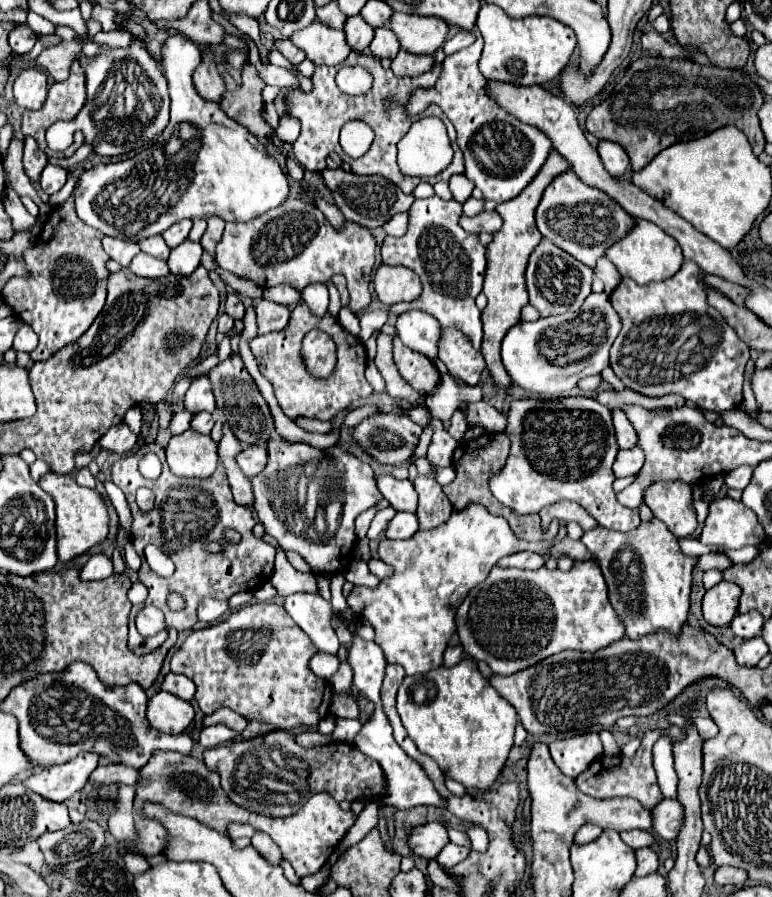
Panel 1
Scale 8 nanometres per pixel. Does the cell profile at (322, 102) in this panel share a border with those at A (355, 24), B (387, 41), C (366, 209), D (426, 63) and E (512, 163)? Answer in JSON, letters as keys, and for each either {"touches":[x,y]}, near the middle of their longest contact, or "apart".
{"A":{"touches":[359,51]},"B":{"touches":[373,56]},"C":{"touches":[382,177]},"D":{"touches":[410,76]},"E":{"touches":[420,88]}}

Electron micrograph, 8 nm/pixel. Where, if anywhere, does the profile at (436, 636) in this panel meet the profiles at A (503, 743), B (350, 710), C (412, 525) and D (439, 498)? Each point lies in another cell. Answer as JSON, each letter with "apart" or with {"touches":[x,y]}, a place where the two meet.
{"A":{"touches":[425,671]},"B":"apart","C":{"touches":[400,539]},"D":{"touches":[438,526]}}

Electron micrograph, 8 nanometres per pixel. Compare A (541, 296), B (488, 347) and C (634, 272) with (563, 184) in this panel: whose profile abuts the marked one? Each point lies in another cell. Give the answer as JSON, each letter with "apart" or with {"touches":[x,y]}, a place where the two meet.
{"A":{"touches":[568,252]},"B":{"touches":[540,200]},"C":{"touches":[622,238]}}

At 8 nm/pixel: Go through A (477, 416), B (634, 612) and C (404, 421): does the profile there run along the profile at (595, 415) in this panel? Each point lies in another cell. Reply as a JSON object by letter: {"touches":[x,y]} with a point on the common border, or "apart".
{"A":{"touches":[506,424]},"B":{"touches":[619,530]},"C":"apart"}

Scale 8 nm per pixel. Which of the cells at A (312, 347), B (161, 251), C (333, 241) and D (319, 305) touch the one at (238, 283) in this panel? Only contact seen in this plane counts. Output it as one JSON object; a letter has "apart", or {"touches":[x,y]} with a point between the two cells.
{"A":"apart","B":"apart","C":{"touches":[240,276]},"D":"apart"}

